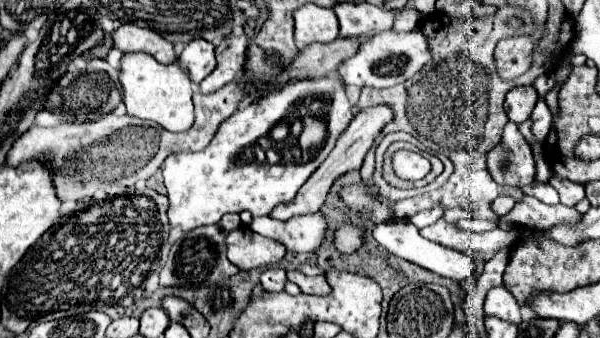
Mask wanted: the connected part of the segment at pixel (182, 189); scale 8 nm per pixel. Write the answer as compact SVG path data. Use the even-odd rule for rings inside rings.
M316 78L316 80L298 80L284 84L282 88L272 90L270 94L262 96L260 100L250 102L248 106L234 112L228 120L224 120L210 142L208 148L202 152L176 152L164 160L162 174L164 186L168 190L168 222L170 226L178 226L184 232L190 232L198 226L216 224L228 212L242 212L248 210L252 216L268 216L278 204L290 202L296 192L304 186L304 182L316 172L316 168L328 158L332 152L338 136L348 128L352 122L352 110L348 96L344 92L340 78ZM308 98L324 98L326 100L326 124L328 136L324 139L324 146L316 152L312 160L296 162L280 162L280 164L258 164L258 162L244 162L242 154L246 148L256 146L258 138L268 136L268 132L288 116L288 112L308 100Z

